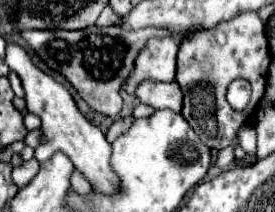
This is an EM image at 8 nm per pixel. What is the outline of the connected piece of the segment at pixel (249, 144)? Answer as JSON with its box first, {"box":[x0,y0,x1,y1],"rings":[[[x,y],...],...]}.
{"box":[237,124,257,158],"rings":[[[245,124],[245,126],[239,130],[237,138],[239,138],[239,146],[249,154],[249,158],[255,158],[255,146],[257,146],[257,144],[255,144],[255,140],[257,140],[255,128],[249,126],[249,124]]]}

